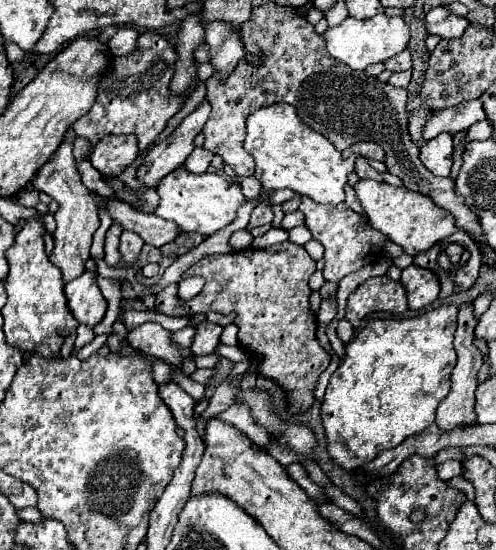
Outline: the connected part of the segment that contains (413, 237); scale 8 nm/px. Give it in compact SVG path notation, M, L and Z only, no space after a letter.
M359 180L353 186L369 224L383 232L391 242L403 246L403 250L411 256L429 250L435 242L451 236L455 232L455 218L449 212L443 212L435 202L431 202L429 196L421 196L419 192L411 192L407 188L397 188L387 182L375 182L375 180Z

